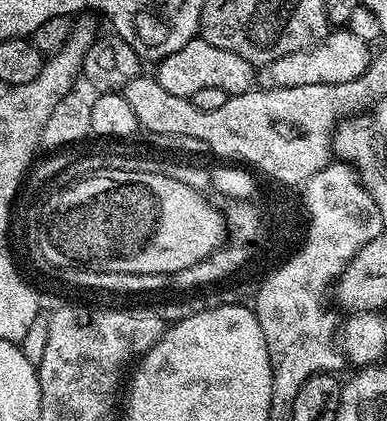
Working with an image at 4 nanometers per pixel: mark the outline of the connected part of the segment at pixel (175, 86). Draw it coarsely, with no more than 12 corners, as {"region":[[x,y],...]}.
{"region":[[201,36],[162,58],[161,88],[182,98],[228,96],[257,82],[256,67]]}

